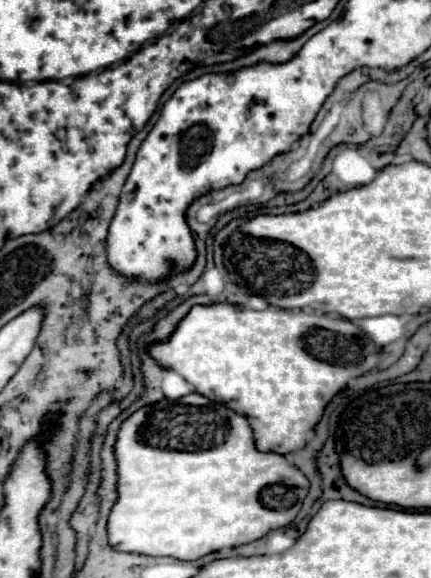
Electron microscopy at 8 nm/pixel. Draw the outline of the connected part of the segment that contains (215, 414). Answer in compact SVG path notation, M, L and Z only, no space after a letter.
M186 394L178 400L160 400L156 404L144 406L130 414L118 430L118 438L114 444L114 456L116 456L116 474L118 474L118 500L110 510L106 532L108 532L108 542L114 550L118 552L136 552L136 554L146 554L146 556L172 556L178 560L196 560L204 554L210 554L212 550L222 550L222 548L236 548L248 542L254 542L268 534L274 528L282 528L290 524L296 514L302 508L302 500L308 494L308 480L306 476L292 464L284 460L284 456L274 454L274 452L258 452L254 448L254 436L250 432L250 426L246 424L244 416L238 416L236 412L230 412L222 404L214 404L206 400L200 394Z

